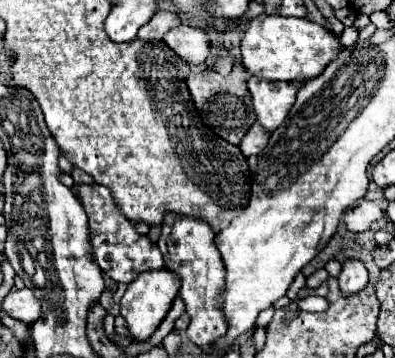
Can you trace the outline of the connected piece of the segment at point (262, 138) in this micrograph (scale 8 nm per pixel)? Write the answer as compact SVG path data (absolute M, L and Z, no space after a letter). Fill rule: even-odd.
M255 122L253 126L251 126L251 130L247 132L247 136L243 138L243 142L241 142L241 152L249 158L249 156L253 156L253 154L259 154L261 150L263 150L263 146L267 146L267 140L269 140L269 134L267 134L267 130L263 130L263 126L259 124L259 122Z

